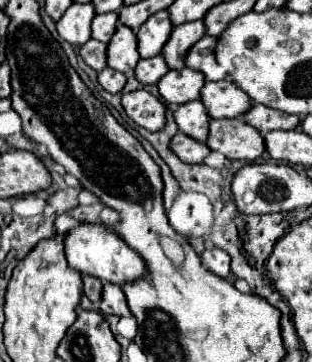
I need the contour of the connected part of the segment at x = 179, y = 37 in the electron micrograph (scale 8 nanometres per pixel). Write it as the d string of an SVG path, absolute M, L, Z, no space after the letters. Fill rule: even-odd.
M203 19L189 21L183 25L173 27L173 35L169 37L169 43L163 47L165 61L169 63L171 69L183 69L185 67L185 57L193 43L197 43L201 37L205 37L205 23Z

